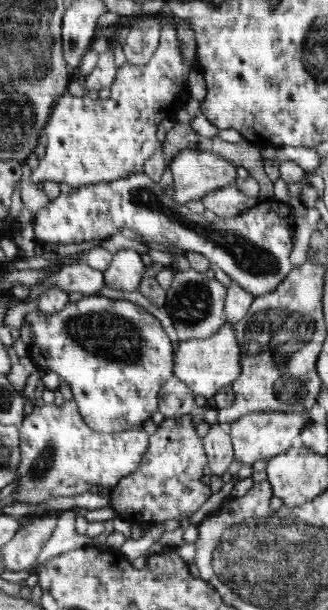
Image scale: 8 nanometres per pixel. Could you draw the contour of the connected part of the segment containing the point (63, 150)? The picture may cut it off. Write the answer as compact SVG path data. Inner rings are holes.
M169 16L161 28L159 45L147 63L138 65L126 61L117 68L116 78L111 84L111 95L107 99L93 100L85 95L76 97L64 94L56 100L50 119L43 129L48 145L46 156L32 172L32 182L58 182L70 185L72 189L101 183L112 183L132 174L144 173L147 162L161 146L156 137L158 126L164 119L173 118L178 102L188 94L192 66L186 63L182 53L182 41L176 31L177 20Z

